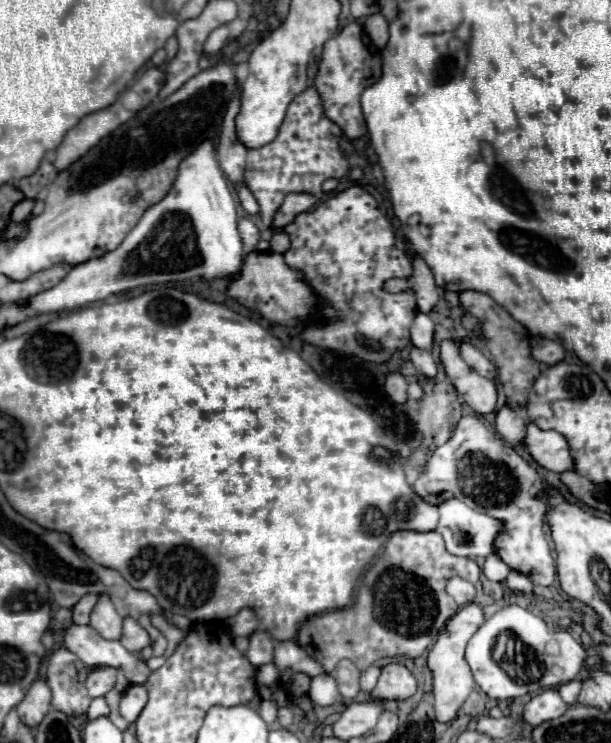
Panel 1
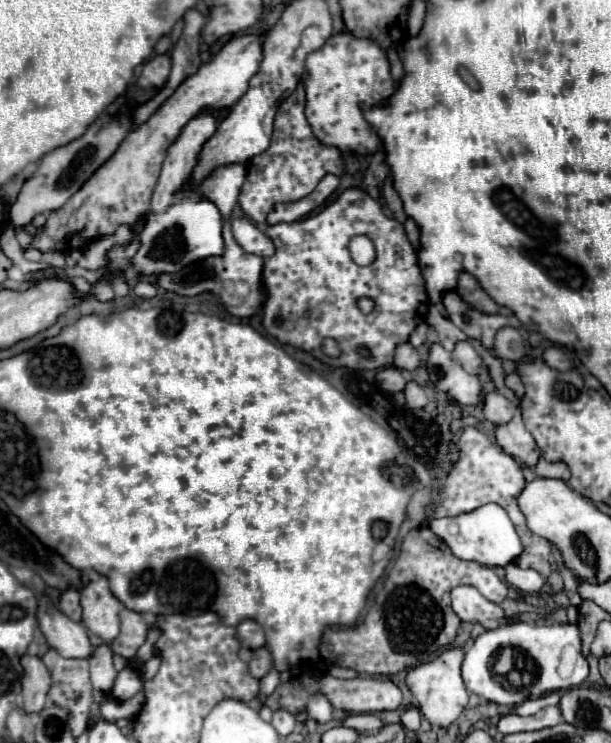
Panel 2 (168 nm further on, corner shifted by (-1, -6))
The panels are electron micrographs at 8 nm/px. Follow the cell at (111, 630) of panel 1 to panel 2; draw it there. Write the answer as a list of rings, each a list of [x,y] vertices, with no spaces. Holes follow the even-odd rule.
[[[105,576],[89,582],[81,590],[83,624],[103,642],[113,642],[119,634],[121,602],[113,596]]]

